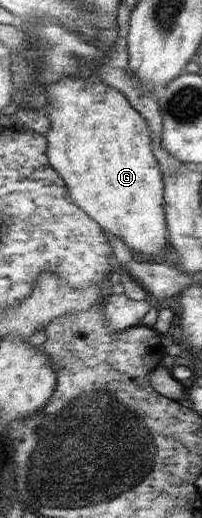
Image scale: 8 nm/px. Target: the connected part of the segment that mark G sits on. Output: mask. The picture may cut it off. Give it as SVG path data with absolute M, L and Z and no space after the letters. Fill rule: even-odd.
M68 76L69 80L61 80L59 84L55 82L53 86L49 86L47 92L49 94L47 100L49 104L45 107L47 117L51 120L51 127L49 131L45 133L48 140L47 156L51 166L59 173L59 176L65 181L71 198L74 203L86 212L98 225L107 232L115 234L117 238L121 238L129 248L133 248L136 251L143 252L153 258L157 254L163 254L165 244L167 244L167 223L166 212L164 209L164 177L160 171L158 160L155 158L152 149L152 140L150 135L150 128L146 118L140 115L140 112L129 103L128 98L121 94L116 88L103 84L99 78L80 78L80 76Z

